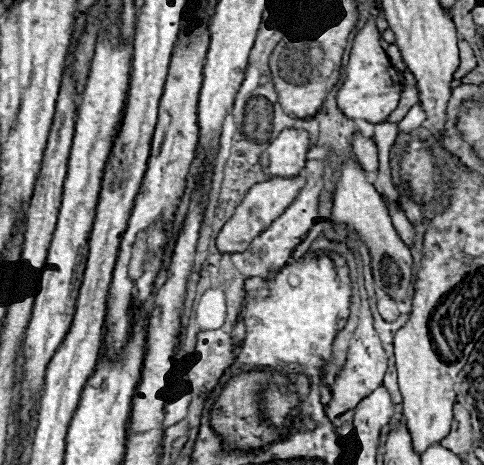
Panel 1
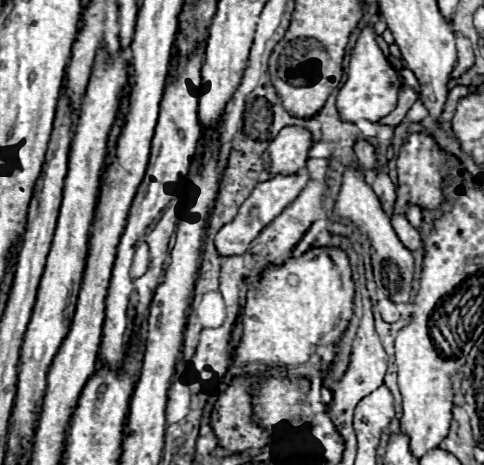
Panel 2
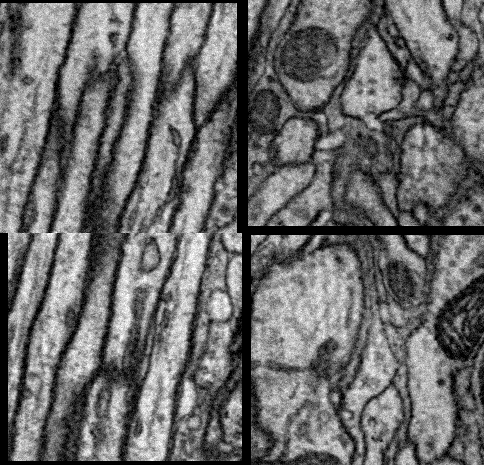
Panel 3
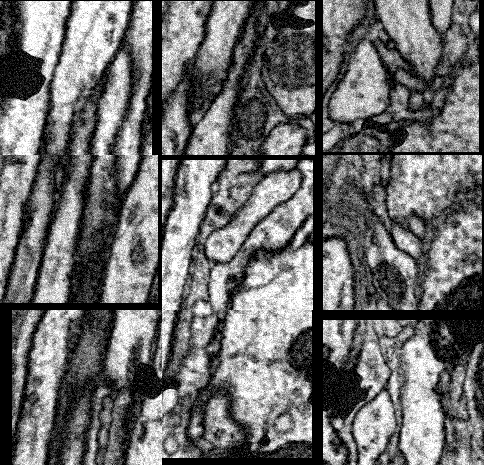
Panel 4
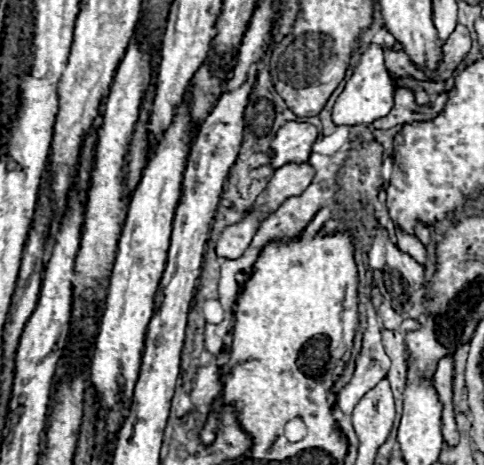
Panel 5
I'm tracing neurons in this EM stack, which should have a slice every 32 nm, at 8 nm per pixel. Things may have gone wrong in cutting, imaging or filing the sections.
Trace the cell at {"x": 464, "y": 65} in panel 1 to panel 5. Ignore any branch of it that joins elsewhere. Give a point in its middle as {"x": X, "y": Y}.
{"x": 456, "y": 50}

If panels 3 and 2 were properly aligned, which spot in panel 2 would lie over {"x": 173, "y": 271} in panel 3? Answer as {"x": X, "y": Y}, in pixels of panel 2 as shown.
{"x": 166, "y": 276}

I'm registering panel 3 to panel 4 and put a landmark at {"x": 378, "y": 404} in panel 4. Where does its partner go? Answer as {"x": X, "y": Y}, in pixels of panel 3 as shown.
{"x": 386, "y": 396}

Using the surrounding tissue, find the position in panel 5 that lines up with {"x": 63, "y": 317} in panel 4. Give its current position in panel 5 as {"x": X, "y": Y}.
{"x": 51, "y": 317}

